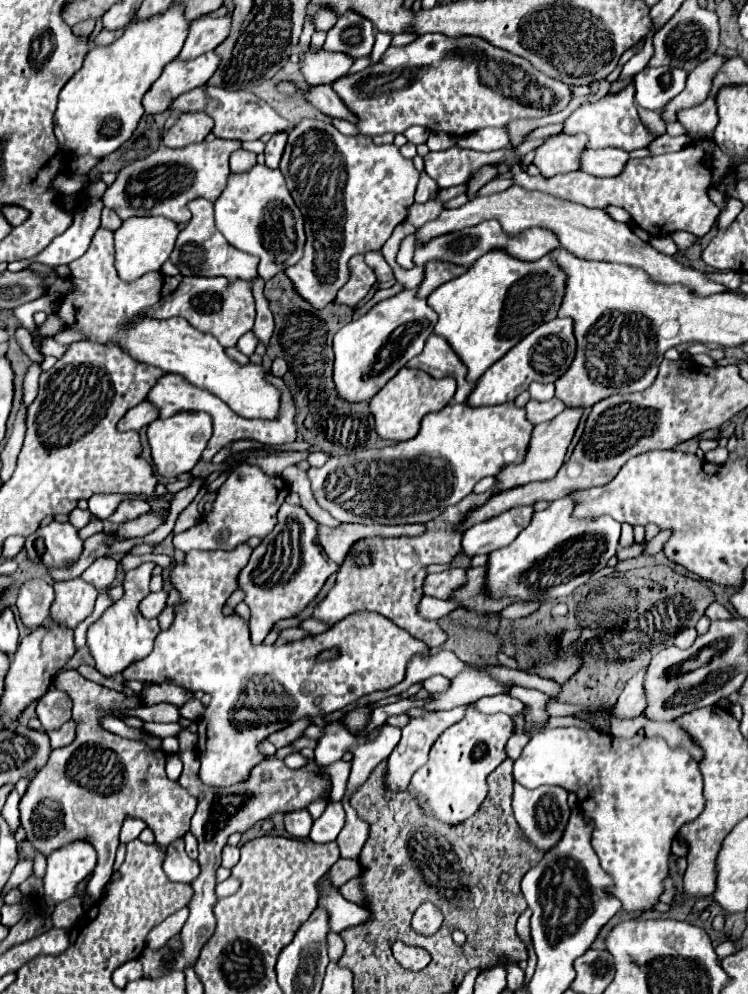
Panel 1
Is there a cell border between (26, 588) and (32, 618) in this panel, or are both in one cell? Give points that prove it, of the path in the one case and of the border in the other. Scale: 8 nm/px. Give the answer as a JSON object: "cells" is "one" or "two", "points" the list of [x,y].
{"cells":"one","points":[[29,611]]}

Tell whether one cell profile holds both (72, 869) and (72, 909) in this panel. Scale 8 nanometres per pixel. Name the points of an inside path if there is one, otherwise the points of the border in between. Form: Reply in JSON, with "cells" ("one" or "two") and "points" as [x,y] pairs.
{"cells":"two","points":[[55,905],[67,901],[70,898],[73,898],[77,894],[77,887],[79,883],[81,881],[84,881],[91,873],[93,873]]}

